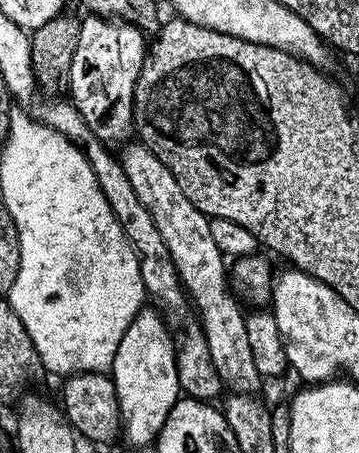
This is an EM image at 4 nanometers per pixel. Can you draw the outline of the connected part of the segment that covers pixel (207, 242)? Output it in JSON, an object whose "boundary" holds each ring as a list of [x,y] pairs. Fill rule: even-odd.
{"boundary":[[[129,141],[119,151],[118,157],[138,200],[142,200],[146,212],[154,216],[154,224],[166,248],[170,248],[174,268],[204,328],[206,344],[210,348],[210,360],[214,360],[218,376],[229,391],[259,395],[262,379],[258,367],[254,365],[254,355],[250,352],[250,343],[246,337],[246,314],[245,311],[240,311],[240,306],[232,295],[233,287],[226,269],[226,256],[218,248],[218,244],[214,244],[208,215],[190,204],[189,198],[178,185],[178,180],[174,180],[174,172],[170,172],[170,168],[166,168],[166,164],[162,164],[162,160],[158,160],[158,156],[154,156],[154,152],[150,152],[143,142]]]}

